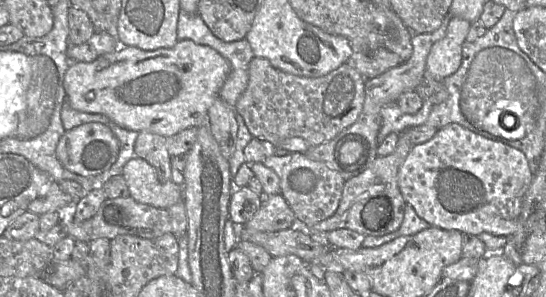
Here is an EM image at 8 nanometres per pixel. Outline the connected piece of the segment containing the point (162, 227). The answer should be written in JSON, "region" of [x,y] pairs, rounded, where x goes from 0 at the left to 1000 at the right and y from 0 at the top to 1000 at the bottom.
{"region":[[[238,660],[192,670],[170,731],[148,747],[137,744],[134,737],[134,694],[117,697],[110,707],[114,710],[112,744],[108,751],[115,758],[121,788],[136,801],[139,811],[158,818],[163,818],[181,801],[194,801],[198,808],[205,808],[207,801],[220,791],[242,791],[264,805],[278,805],[293,798],[306,785],[315,785],[317,774],[315,734],[308,704],[286,700],[271,687],[251,680]]]}

